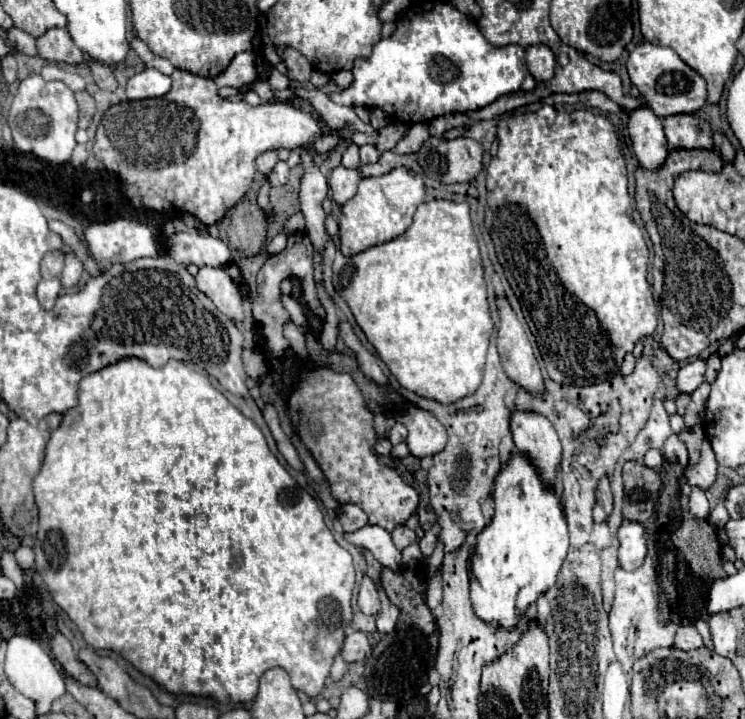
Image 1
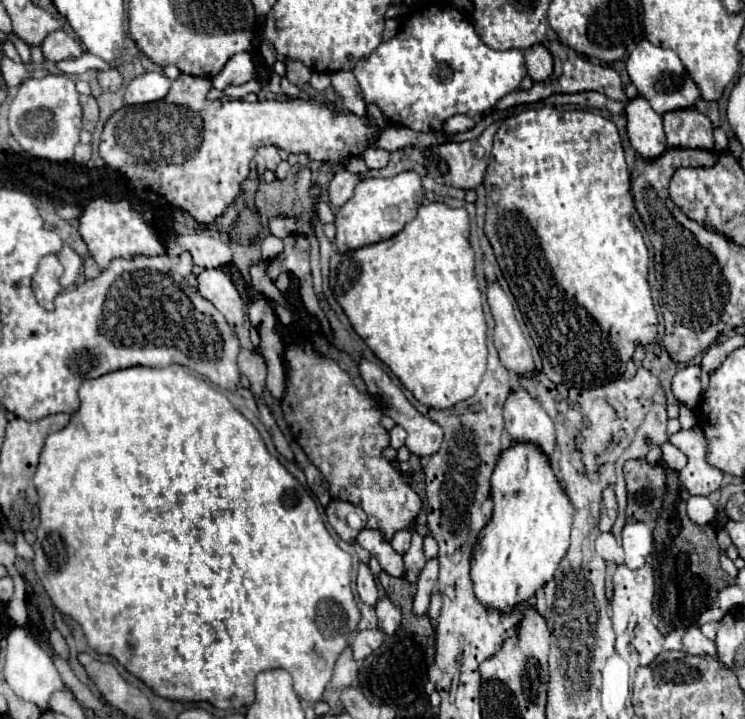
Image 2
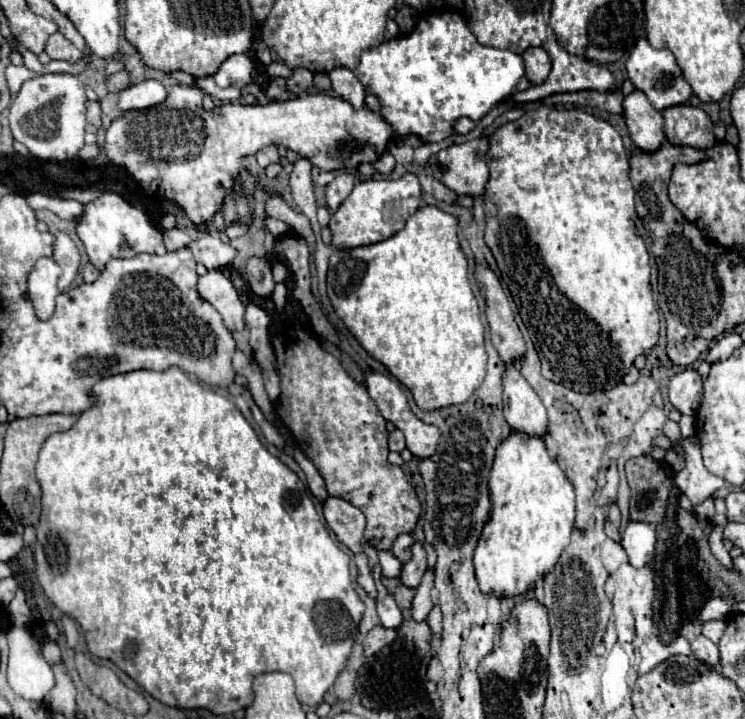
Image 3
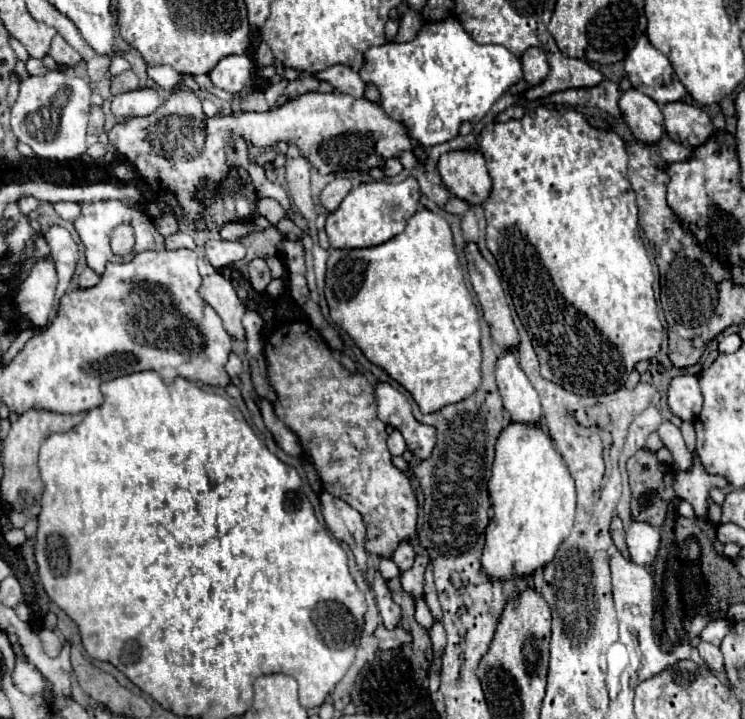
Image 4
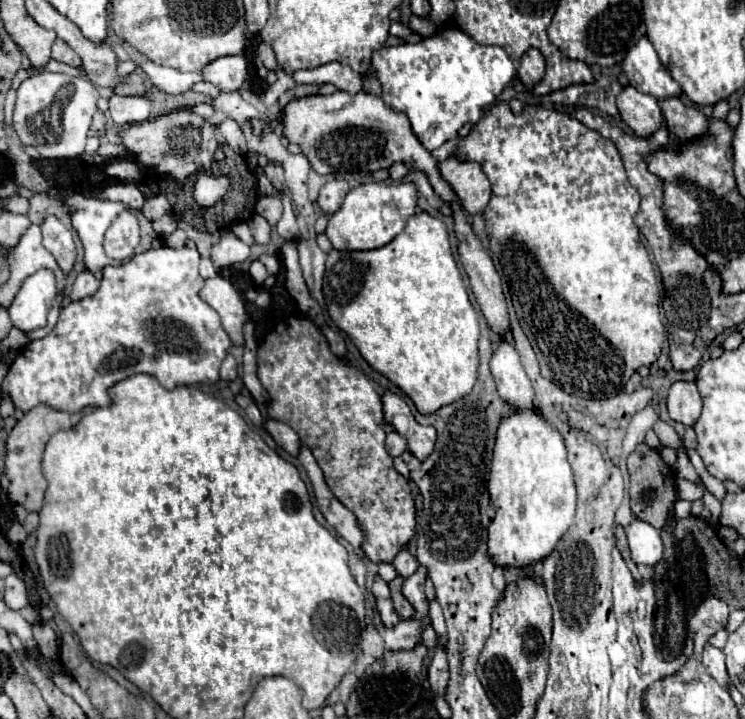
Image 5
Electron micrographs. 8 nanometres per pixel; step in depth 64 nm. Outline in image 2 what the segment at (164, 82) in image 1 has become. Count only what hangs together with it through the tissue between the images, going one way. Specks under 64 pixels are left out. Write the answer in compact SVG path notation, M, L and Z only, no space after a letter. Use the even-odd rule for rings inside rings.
M144 72L136 76L124 92L126 104L146 104L162 100L170 90L170 80L162 72Z

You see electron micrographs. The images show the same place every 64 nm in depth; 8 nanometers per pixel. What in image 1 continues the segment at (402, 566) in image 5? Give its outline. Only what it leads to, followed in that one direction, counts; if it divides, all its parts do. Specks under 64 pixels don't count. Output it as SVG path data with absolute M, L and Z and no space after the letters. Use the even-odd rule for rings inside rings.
M400 524L392 532L392 540L394 540L394 544L396 544L398 550L404 550L406 546L410 546L416 540L416 532L410 530L406 524Z

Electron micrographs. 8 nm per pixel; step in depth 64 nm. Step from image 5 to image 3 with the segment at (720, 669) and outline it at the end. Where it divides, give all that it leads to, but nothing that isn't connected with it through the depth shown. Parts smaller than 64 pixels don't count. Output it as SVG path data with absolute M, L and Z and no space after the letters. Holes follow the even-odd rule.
M702 634L696 636L692 642L690 642L690 648L694 652L696 658L700 658L702 662L706 664L712 664L716 666L720 662L720 654L718 654L718 646L714 642L710 642L708 638L704 638Z

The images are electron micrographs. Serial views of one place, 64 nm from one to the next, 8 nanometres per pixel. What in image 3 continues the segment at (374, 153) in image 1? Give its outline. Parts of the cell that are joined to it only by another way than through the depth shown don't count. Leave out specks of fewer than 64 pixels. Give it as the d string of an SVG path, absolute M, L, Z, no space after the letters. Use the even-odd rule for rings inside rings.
M384 152L384 154L380 156L380 160L376 160L376 164L372 164L372 166L374 166L376 172L388 174L388 172L392 172L392 168L394 168L394 156L392 156L390 152Z

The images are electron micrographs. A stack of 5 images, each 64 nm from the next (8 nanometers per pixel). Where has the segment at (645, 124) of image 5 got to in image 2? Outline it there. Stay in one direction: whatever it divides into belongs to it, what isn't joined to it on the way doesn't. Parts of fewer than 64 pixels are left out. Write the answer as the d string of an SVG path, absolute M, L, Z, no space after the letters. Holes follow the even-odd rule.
M634 98L626 104L628 138L632 148L642 160L660 156L666 148L666 136L662 130L662 116L652 110L644 98Z

